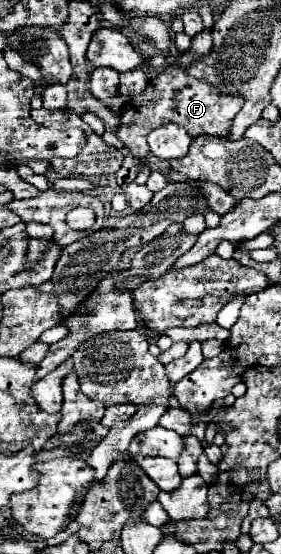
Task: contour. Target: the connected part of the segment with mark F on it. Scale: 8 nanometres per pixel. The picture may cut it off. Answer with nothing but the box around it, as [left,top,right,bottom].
[116,63,244,185]

